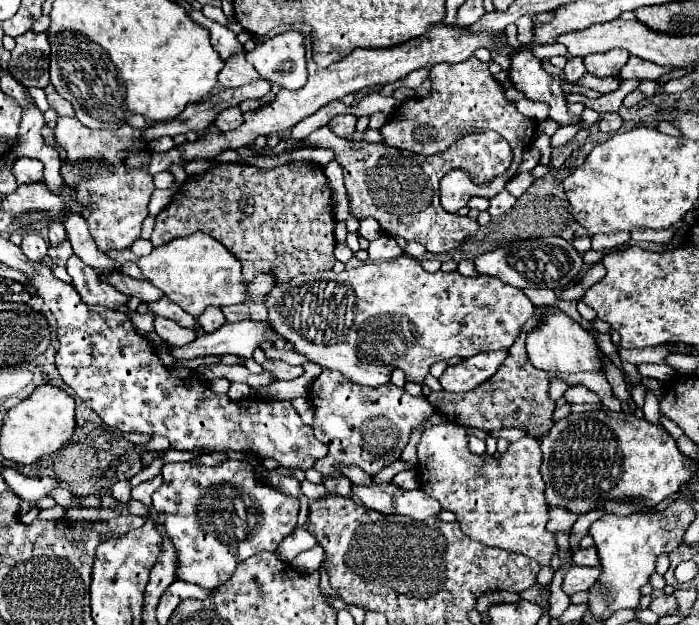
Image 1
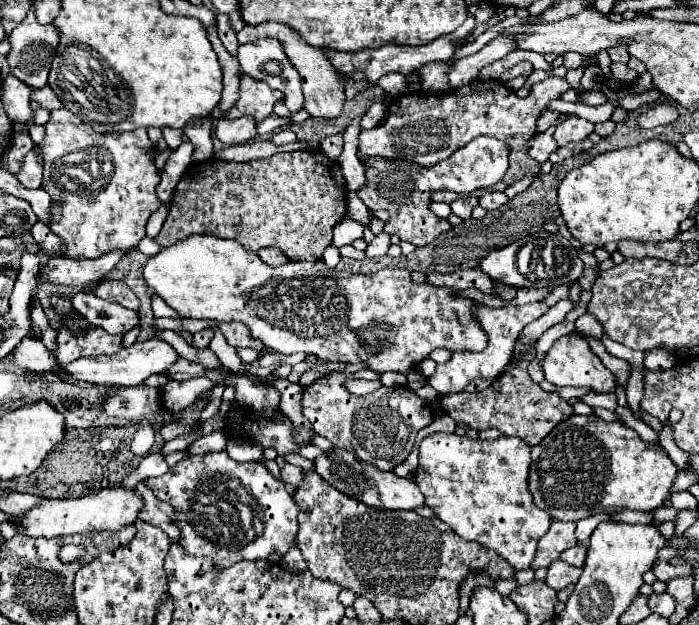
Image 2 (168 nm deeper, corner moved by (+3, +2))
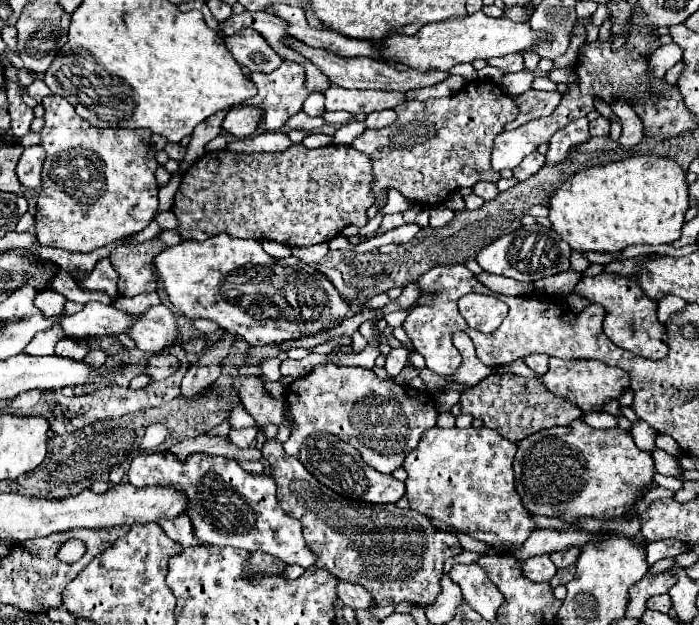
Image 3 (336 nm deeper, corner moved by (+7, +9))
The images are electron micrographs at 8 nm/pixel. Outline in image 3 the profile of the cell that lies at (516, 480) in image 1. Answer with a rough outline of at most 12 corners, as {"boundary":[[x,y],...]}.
{"boundary":[[493,429],[423,433],[409,507],[519,547],[533,519],[517,445]]}

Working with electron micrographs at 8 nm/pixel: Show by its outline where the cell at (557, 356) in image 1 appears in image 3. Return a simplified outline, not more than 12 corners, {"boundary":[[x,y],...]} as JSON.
{"boundary":[[549,359],[541,377],[581,413],[603,411],[629,377],[601,361]]}

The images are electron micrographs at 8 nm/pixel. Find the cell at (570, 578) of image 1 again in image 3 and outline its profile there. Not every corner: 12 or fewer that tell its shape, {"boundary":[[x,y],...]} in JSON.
{"boundary":[[549,555],[523,561],[529,581],[551,581],[557,573]]}

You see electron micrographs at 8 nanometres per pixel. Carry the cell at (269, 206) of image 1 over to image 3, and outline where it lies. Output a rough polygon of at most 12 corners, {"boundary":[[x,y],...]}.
{"boundary":[[349,145],[215,151],[187,169],[185,239],[289,247],[367,225]]}

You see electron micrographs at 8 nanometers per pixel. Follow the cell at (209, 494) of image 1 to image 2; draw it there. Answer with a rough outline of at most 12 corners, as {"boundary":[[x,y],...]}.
{"boundary":[[189,456],[147,486],[215,568],[285,554],[297,502],[263,464]]}

